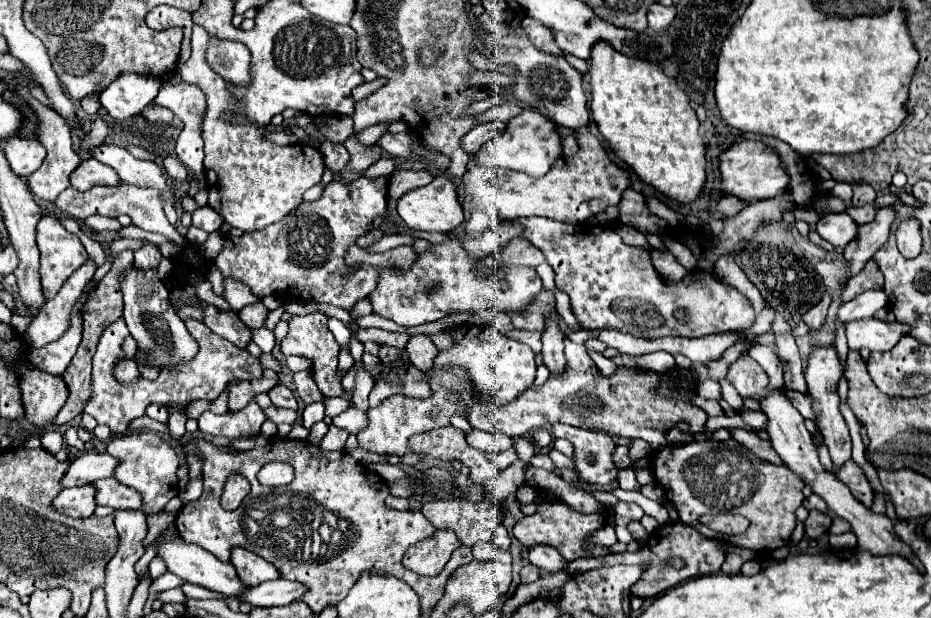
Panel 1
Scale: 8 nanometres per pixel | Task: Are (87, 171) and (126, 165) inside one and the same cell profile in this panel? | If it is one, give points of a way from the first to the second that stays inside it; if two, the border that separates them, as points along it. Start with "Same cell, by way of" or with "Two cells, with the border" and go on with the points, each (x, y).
Two cells, with the border (92, 157), (102, 162), (102, 164), (112, 167), (118, 173), (118, 176), (120, 177), (121, 181)

